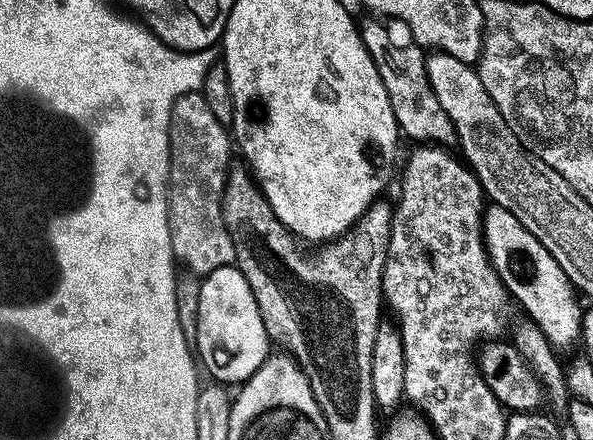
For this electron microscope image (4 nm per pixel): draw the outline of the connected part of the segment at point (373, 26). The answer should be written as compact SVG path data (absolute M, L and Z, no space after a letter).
M368 17L368 20L361 22L360 34L384 81L399 132L405 138L407 135L410 139L418 139L414 141L429 141L434 145L449 144L449 139L451 142L455 138L454 127L440 101L436 101L436 93L428 81L425 52L413 42L413 34L407 23L398 19L387 18L383 21Z

